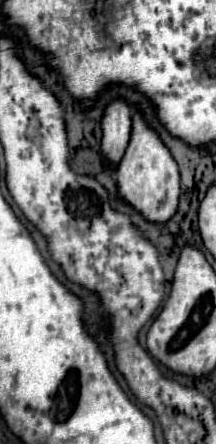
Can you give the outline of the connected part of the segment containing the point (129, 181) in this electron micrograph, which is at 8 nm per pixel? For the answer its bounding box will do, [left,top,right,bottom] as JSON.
[117,110,179,222]

